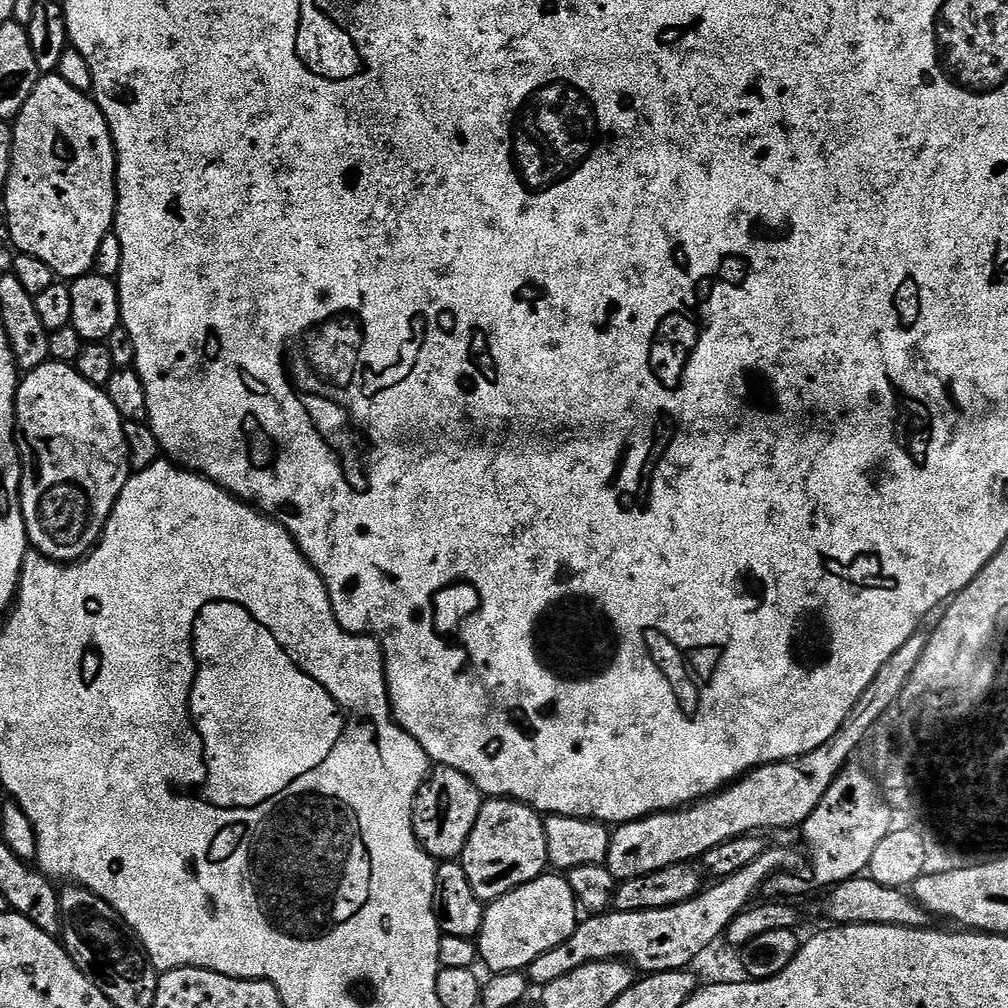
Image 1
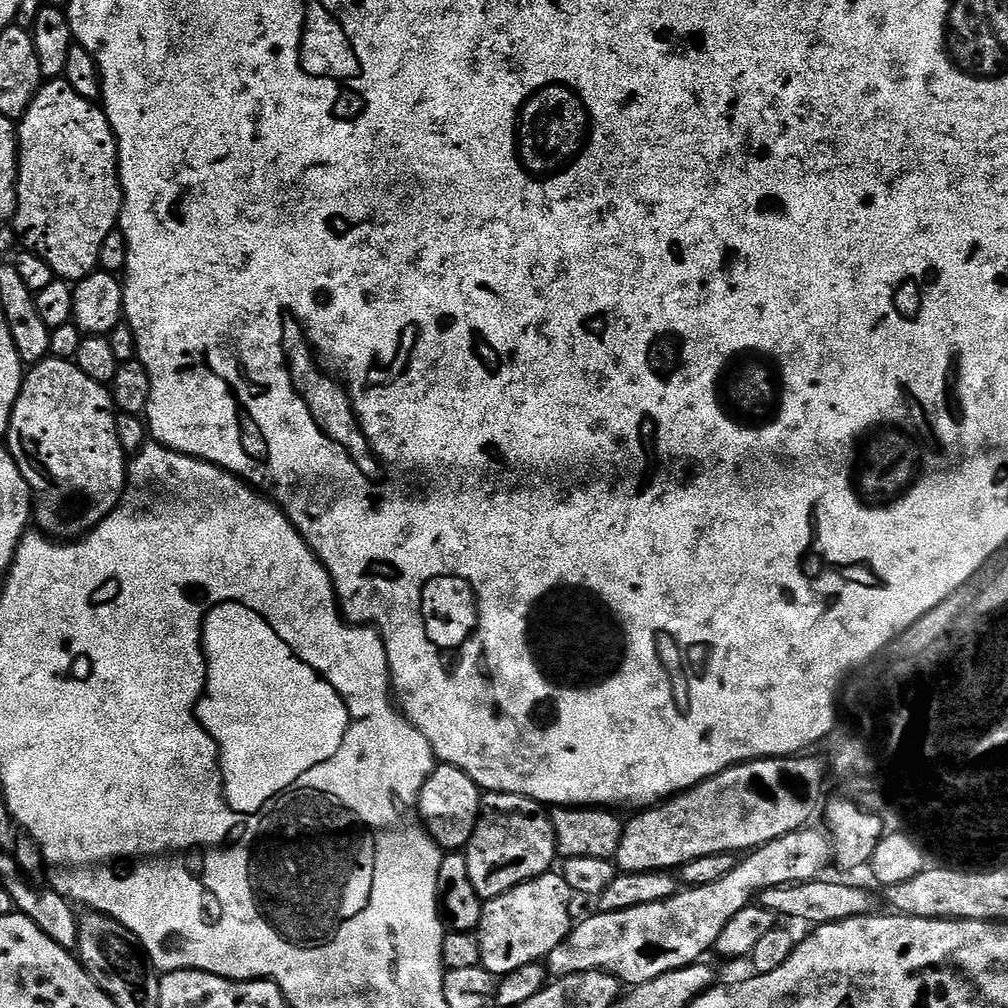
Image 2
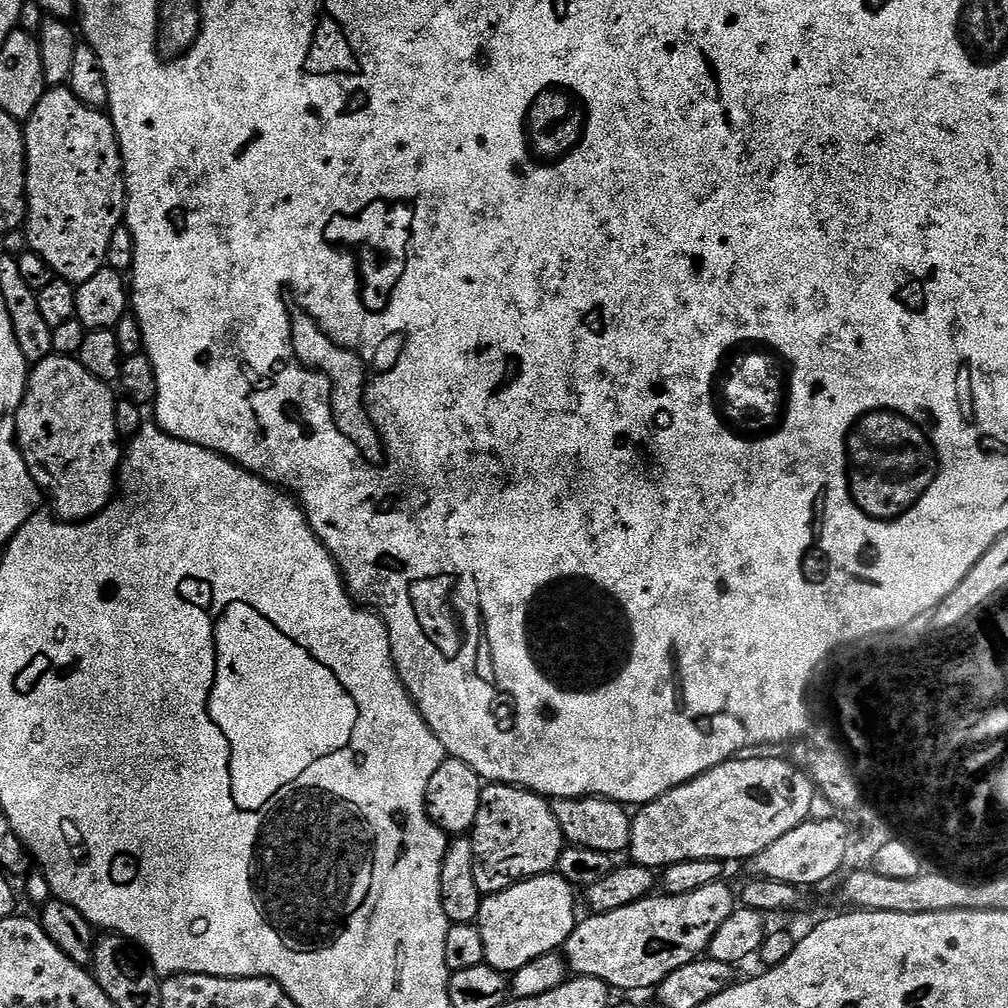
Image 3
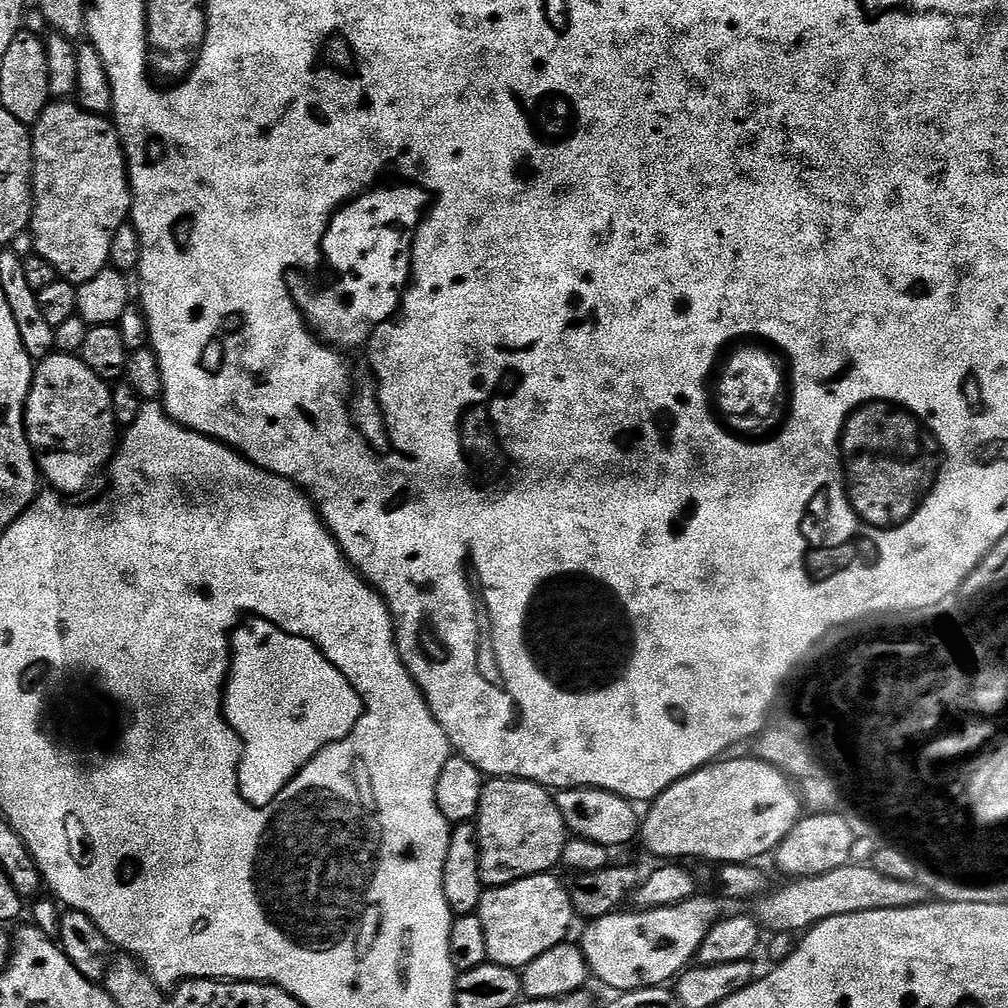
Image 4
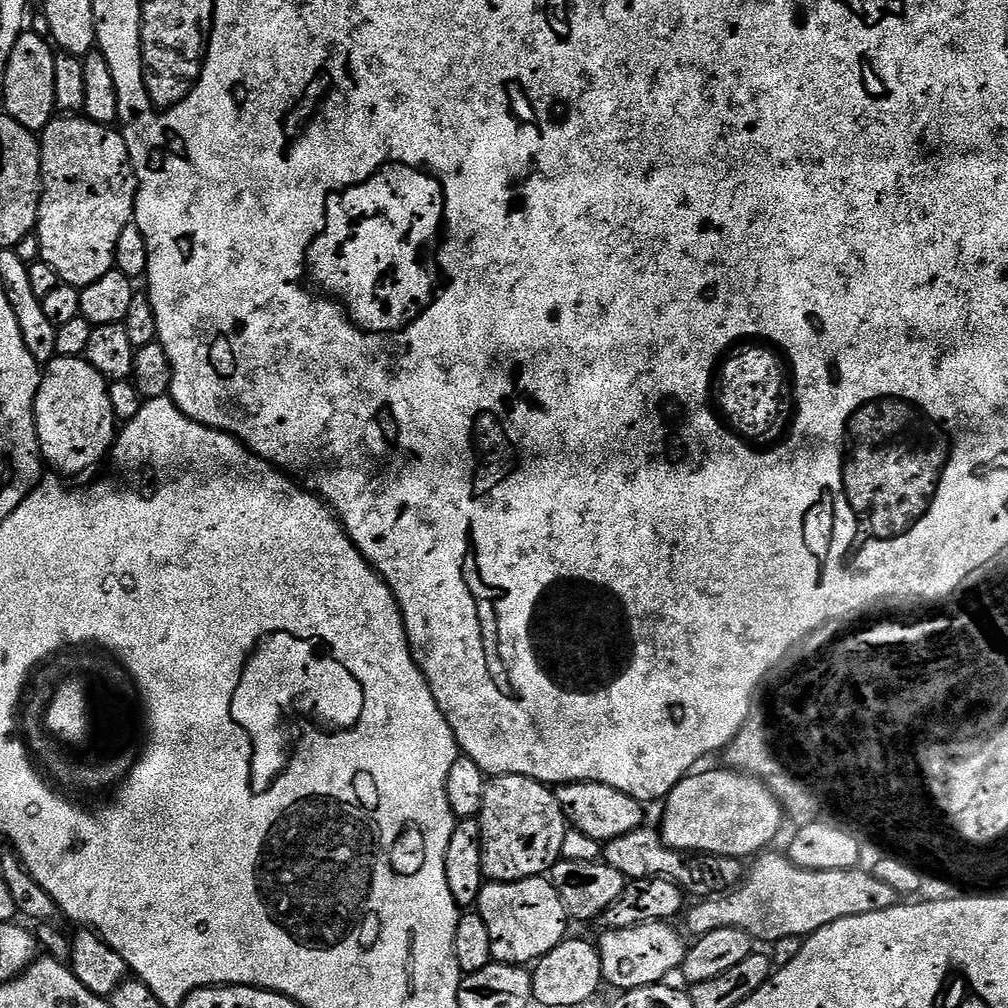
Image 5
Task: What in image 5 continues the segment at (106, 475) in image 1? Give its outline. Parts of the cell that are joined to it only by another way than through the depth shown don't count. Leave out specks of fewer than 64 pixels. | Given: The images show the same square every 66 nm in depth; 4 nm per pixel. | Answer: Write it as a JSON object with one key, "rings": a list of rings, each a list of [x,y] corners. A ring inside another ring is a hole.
{"rings":[[[57,355],[43,369],[36,395],[36,441],[40,444],[41,457],[56,467],[53,469],[64,474],[84,472],[111,453],[118,435],[118,421],[114,406],[110,406],[108,386],[109,381],[83,356]]]}

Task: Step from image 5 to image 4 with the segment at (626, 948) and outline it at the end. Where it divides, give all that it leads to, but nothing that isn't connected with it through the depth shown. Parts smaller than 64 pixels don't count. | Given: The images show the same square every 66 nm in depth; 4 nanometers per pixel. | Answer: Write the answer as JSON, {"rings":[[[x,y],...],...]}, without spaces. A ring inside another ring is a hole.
{"rings":[[[697,894],[694,899],[673,908],[645,908],[631,910],[632,912],[617,910],[609,916],[591,921],[587,925],[588,929],[578,939],[589,973],[595,978],[597,976],[606,987],[613,988],[613,993],[616,994],[637,992],[640,988],[658,988],[675,981],[697,959],[706,934],[716,925],[716,921],[721,919],[721,901],[716,900]]]}

